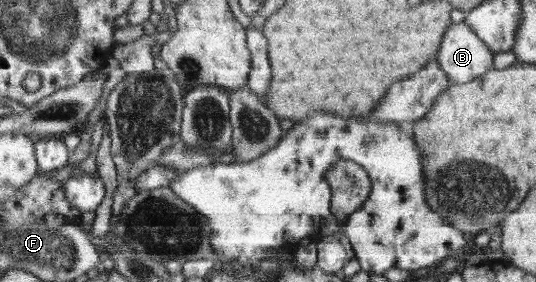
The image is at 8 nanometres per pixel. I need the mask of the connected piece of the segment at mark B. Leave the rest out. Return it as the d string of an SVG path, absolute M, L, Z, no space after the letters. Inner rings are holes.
M464 21L452 24L445 34L437 58L456 84L472 82L495 66L495 53Z

